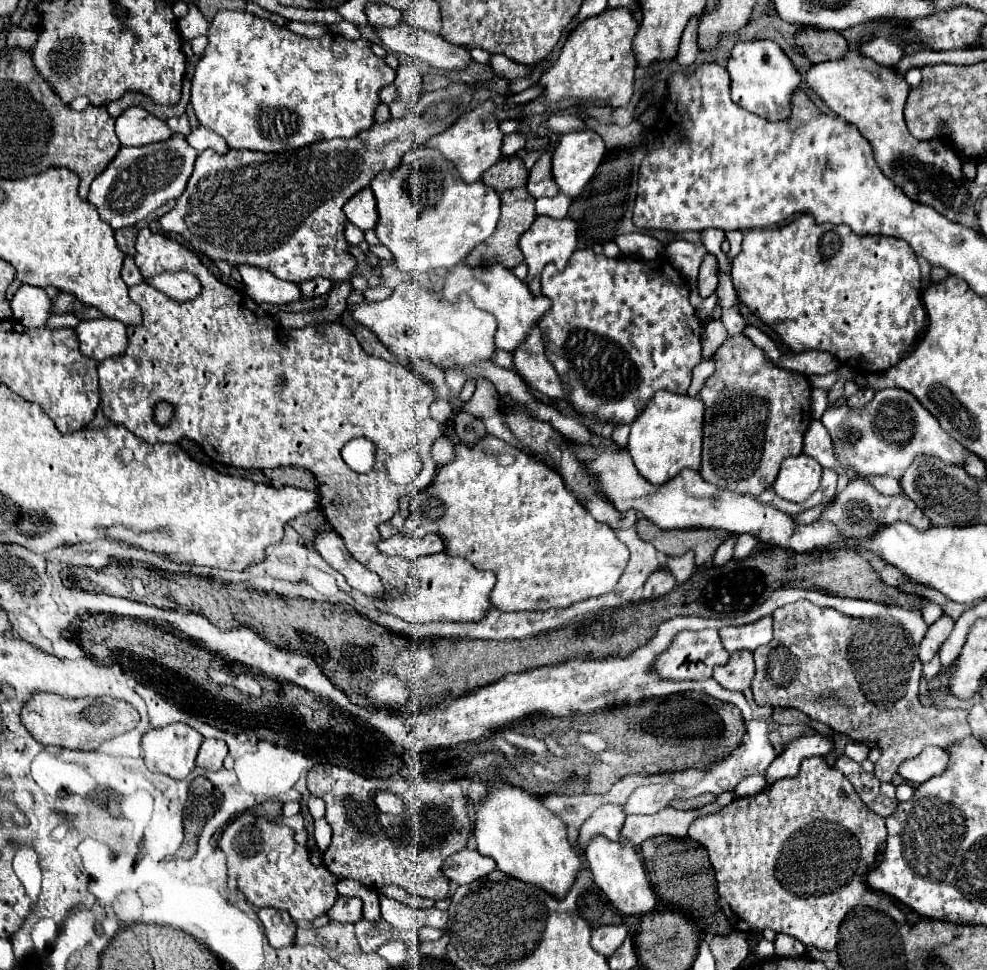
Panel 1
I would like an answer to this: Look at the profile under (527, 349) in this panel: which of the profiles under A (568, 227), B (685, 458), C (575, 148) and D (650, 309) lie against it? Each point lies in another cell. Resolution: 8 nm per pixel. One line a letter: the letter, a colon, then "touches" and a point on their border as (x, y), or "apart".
A: apart
B: apart
C: apart
D: touches (550, 361)

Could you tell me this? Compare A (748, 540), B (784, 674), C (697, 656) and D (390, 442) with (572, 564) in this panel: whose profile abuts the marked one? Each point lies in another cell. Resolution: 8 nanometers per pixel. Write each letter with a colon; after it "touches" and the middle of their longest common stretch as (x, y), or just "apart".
A: apart
B: apart
C: apart
D: touches (428, 485)

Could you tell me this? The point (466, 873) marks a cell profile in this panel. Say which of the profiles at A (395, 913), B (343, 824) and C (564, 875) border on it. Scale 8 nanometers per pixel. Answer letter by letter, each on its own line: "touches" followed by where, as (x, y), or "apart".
A: apart
B: touches (444, 861)
C: touches (486, 856)

